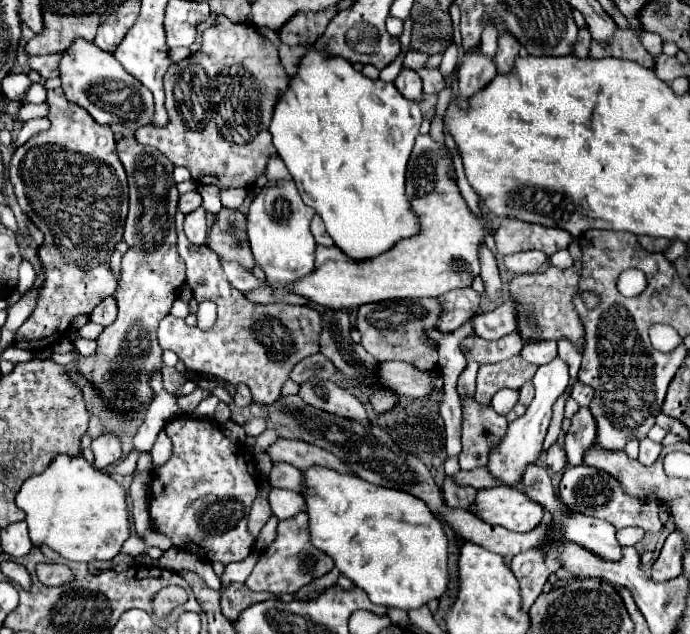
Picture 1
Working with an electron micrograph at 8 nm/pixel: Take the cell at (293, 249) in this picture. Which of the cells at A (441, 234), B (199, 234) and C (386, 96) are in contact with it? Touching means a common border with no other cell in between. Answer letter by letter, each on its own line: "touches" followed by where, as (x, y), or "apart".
A: touches (309, 273)
B: apart
C: touches (302, 198)

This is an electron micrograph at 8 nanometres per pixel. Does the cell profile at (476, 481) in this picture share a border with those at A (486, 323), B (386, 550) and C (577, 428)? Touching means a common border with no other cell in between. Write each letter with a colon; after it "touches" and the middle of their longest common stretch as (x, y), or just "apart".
A: apart
B: apart
C: apart

